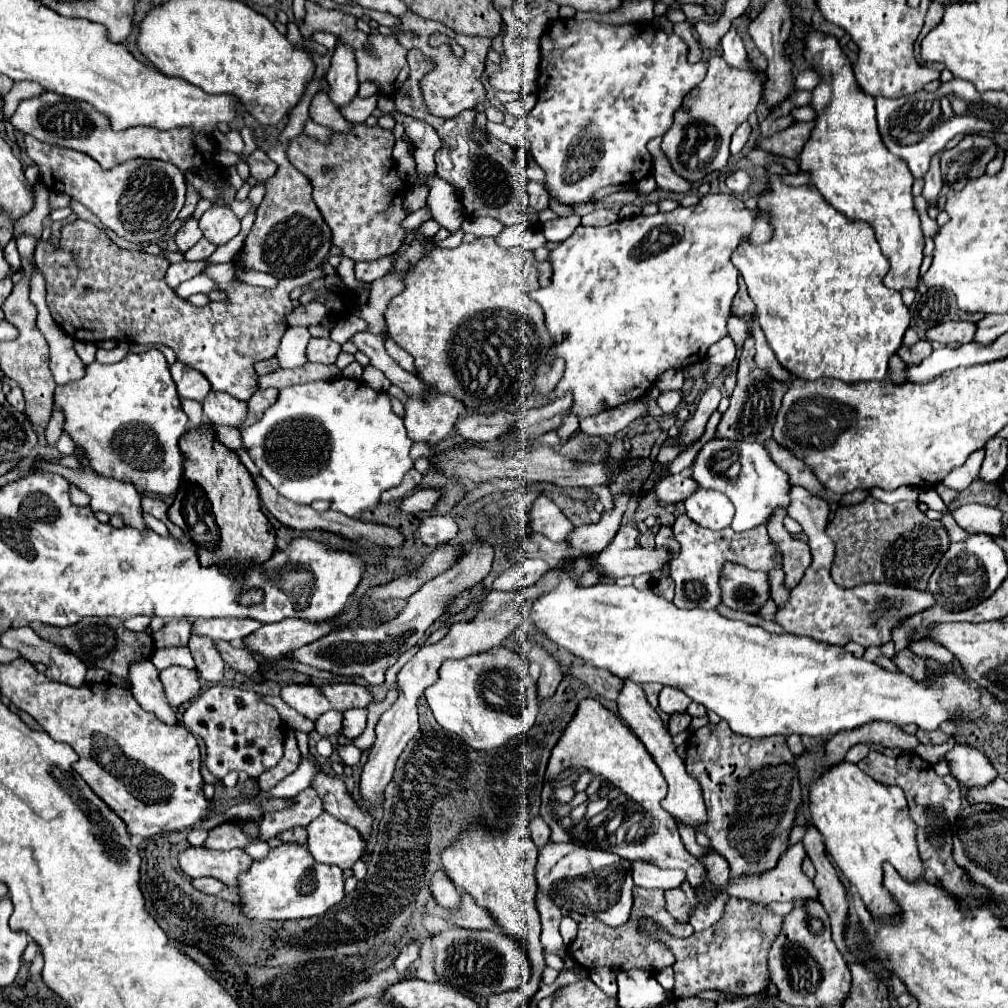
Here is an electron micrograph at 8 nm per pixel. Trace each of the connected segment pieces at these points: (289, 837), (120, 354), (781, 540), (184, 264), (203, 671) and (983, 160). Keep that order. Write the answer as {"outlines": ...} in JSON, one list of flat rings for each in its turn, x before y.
{"outlines":[[[295,827,291,831,283,831,283,835,279,835,281,841,287,841,287,843,307,843,307,831,303,827]],[[120,342,119,345,112,350,98,348,95,355,96,361,104,364,113,364,119,362,127,353,127,347,129,347,129,343]],[[777,509,773,511,769,523,767,523,767,533,771,537,771,543,781,549,783,553,783,571,785,571,785,585,787,589,793,589,799,579,803,577,805,569,811,563,811,555,809,555,809,545,795,539,791,533,787,533,783,529,783,519,785,519,785,509]],[[201,259,201,261,181,261,181,263,173,263,173,265,169,265,165,279,167,279,167,283,175,289,175,287,181,285,183,281,187,281,191,279,191,277,203,273,205,265,207,265,207,259]],[[191,637,189,649,197,665,197,673,205,683,219,683,225,673,225,663,219,659,215,645,207,637]],[[965,135,959,145,955,145,953,149,947,149,941,153,941,175,945,185,951,191,959,191,965,187,965,183,969,179,981,177,985,173,985,167,989,161,993,161,997,155,997,143,993,137,985,137,985,135]]]}

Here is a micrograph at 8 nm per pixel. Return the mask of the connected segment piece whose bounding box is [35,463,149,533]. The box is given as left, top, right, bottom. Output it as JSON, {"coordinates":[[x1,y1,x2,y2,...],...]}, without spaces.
{"coordinates":[[39,463,35,471,51,471,51,473,59,473,63,475,71,485,77,485,81,491,85,491,89,497,91,497,91,511,97,513,97,511,105,511,109,515,119,515,123,519,123,523,127,527,133,527,137,531,147,531,147,523,143,519,143,509,141,509,141,495,137,493,135,487,131,487,131,483,121,483,117,479,107,479,103,475,97,475,93,473,91,467,85,467,83,471,73,471,73,469,67,469,63,465,57,465,57,463]]}

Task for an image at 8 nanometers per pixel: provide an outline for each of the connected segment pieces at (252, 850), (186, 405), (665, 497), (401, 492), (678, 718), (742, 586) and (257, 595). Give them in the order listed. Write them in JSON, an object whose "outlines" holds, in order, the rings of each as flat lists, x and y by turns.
{"outlines":[[[266,842,263,843,250,843,244,848,244,851,249,854,253,859,263,860,267,857,270,847]],[[181,399,181,405,183,405,183,411,185,411,187,417,189,417,189,429,199,429,199,427,203,427,205,415,203,415,201,403,199,403,199,401,191,401,191,399]],[[683,473,681,475,667,475,655,485,655,497,661,503,679,503,687,495,691,495,691,491,695,491,695,487,697,487,695,481]],[[411,469,411,471,403,477,403,483,401,483,399,487,395,487,395,489,391,489,391,491,385,491,385,493,383,493,381,503,383,503,383,505,387,505,387,503,393,503,393,501,405,499,407,495,411,495,411,493,419,487,421,479,423,479,423,475,419,475,419,471,417,471,417,469]],[[683,713,683,715,671,715,669,725,667,725,667,731,671,735,679,735,683,729,689,727,689,723,691,723,691,717,687,713]],[[731,561,723,565,719,585,721,585,721,603,737,611,755,613,763,607,763,603,769,597,767,573,749,571,747,567]],[[251,587,251,591,247,589,241,597,239,597,239,603,243,603,243,605,257,605,257,603,261,603,263,601,263,591,259,589,259,587]]]}

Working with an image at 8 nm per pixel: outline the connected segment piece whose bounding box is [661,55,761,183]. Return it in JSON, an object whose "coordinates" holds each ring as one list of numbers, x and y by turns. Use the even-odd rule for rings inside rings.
{"coordinates":[[719,55,709,59,707,77,687,93,683,99,683,107,675,113,673,127,663,135,661,151,669,159,673,171,695,183,709,175,711,171,719,171,727,165,729,159,729,143,731,135,739,123,743,123,761,99,761,81,757,73,751,71,735,71,723,63],[699,129,705,131,705,139,699,141]]}

